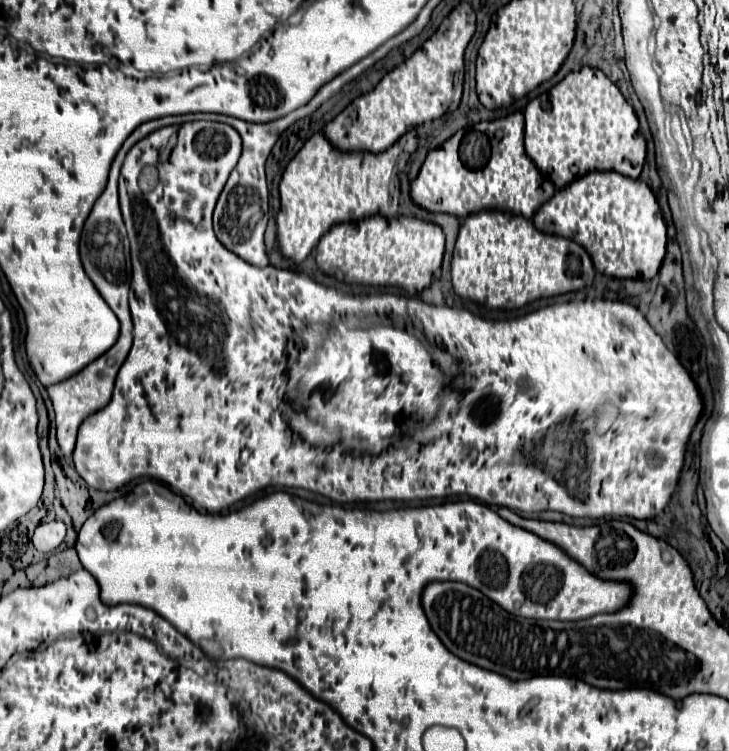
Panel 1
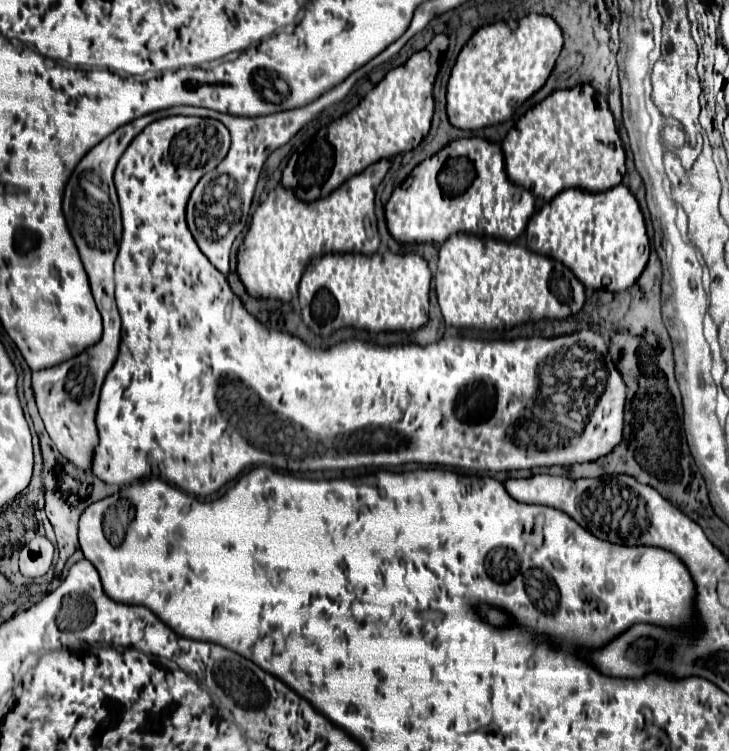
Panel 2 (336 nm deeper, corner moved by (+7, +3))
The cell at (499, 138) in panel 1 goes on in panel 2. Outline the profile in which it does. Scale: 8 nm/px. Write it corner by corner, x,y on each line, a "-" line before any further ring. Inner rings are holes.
459,138
441,148
431,158
423,160
413,172
399,184
385,206
387,228
397,242
433,242
443,244
449,236
467,232
475,236
493,236
507,242
519,238
525,230
535,208
535,198
529,190
511,184
505,174
505,158
499,144
483,138
-
451,158
467,158
473,164
473,182
465,186
461,194
441,198
441,184
437,180
441,168

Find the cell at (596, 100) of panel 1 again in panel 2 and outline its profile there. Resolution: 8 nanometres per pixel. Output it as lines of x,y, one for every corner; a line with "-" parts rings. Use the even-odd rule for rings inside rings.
579,84
569,90
555,90
543,102
535,104
525,116
521,116
513,130
503,140
505,170
513,184
527,188
531,194
551,200
565,188
585,188
589,192
605,192
621,184
625,166
625,148
609,110
607,98
603,98
591,84

